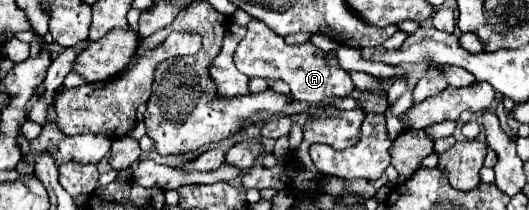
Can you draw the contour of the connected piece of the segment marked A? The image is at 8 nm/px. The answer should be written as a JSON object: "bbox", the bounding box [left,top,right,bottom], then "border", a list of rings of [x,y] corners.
{"bbox":[234,21,356,105],"border":[[[260,21],[248,23],[246,29],[246,37],[234,51],[234,63],[244,75],[282,79],[290,85],[290,93],[296,101],[306,101],[310,105],[326,105],[336,99],[344,99],[356,89],[350,73],[340,67],[336,51],[322,51],[312,43],[288,45],[280,35]]]}

